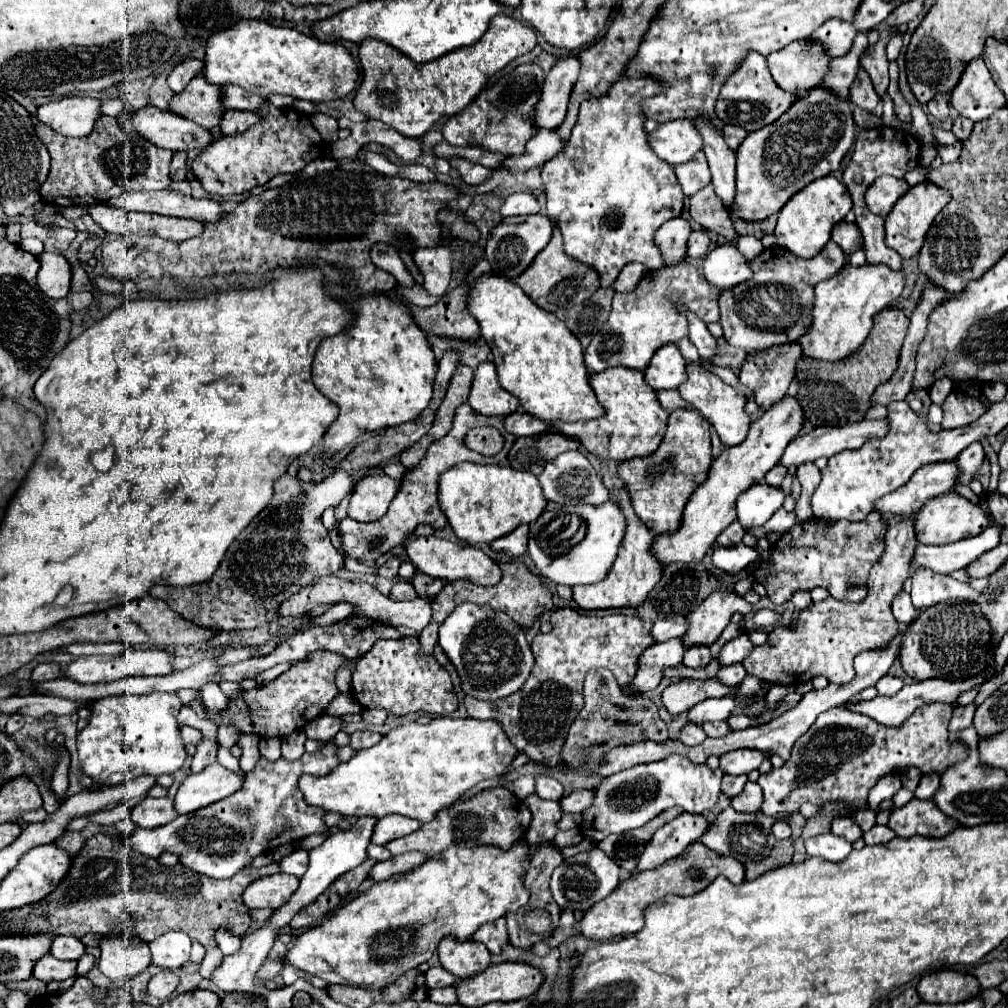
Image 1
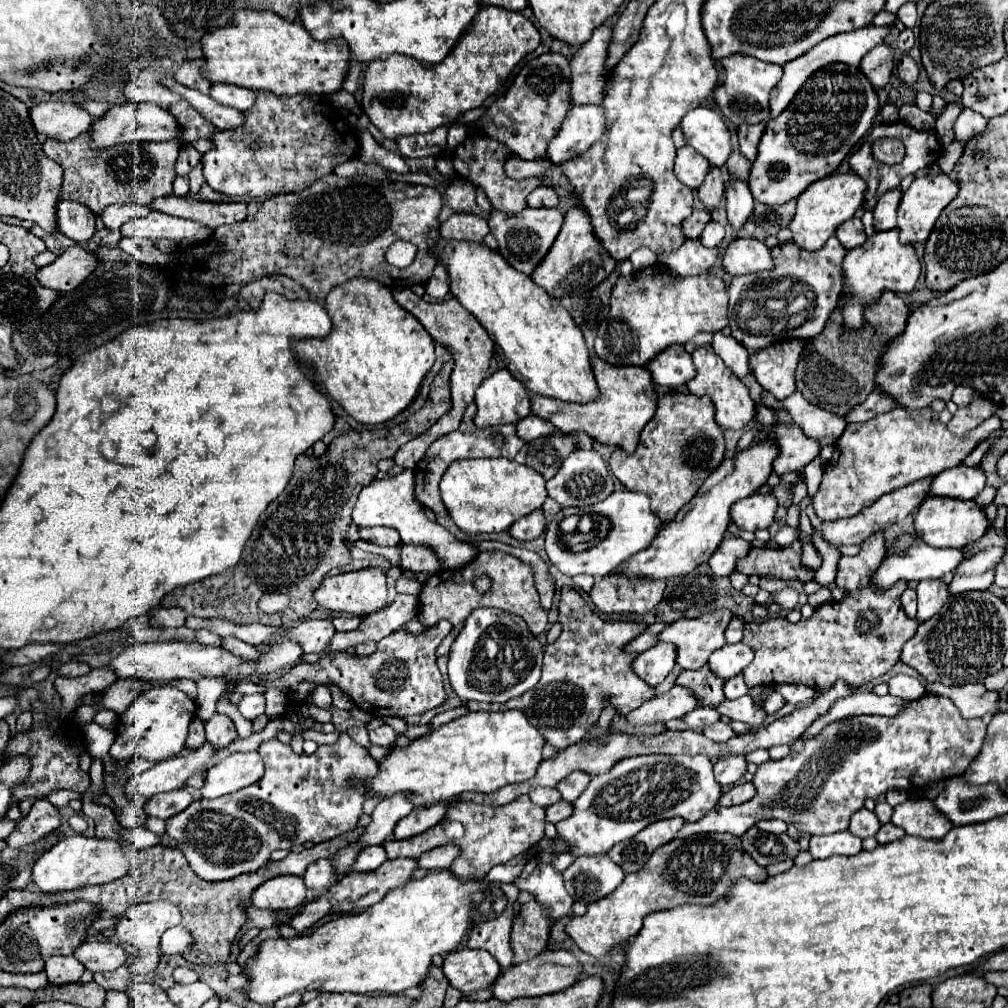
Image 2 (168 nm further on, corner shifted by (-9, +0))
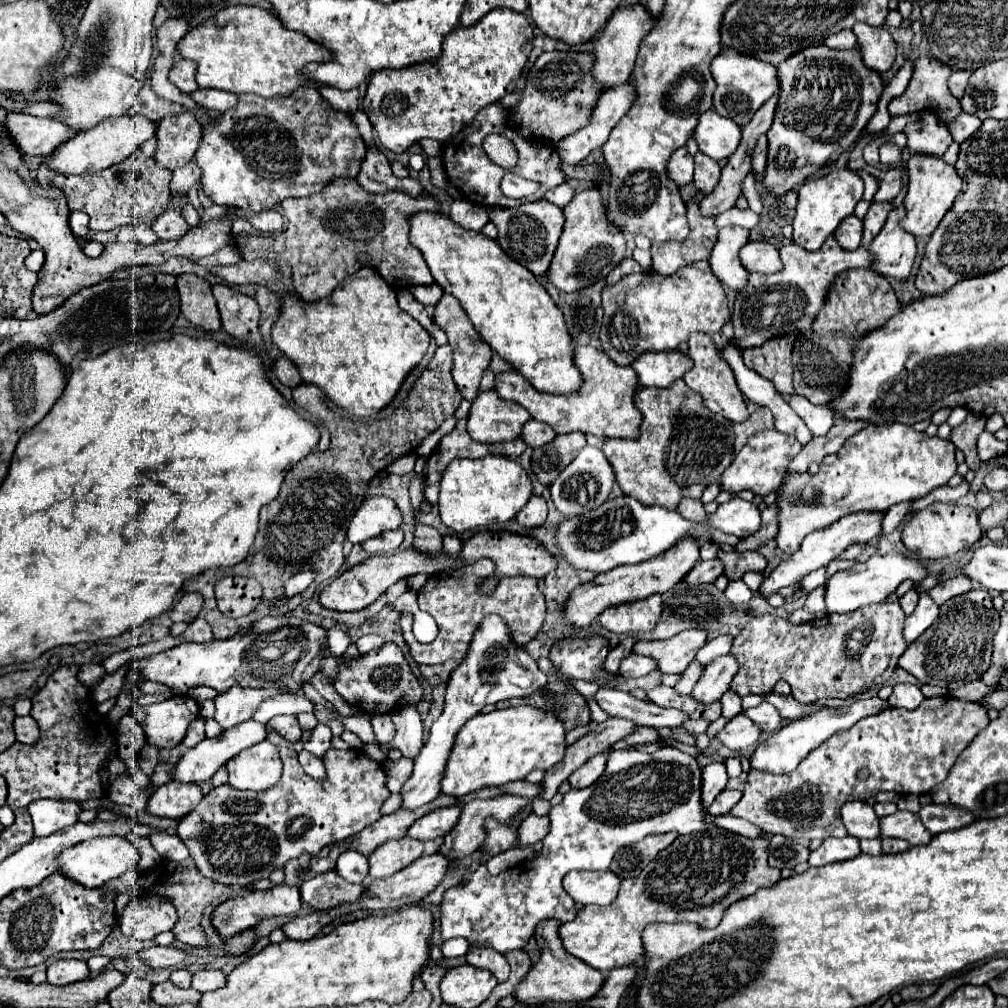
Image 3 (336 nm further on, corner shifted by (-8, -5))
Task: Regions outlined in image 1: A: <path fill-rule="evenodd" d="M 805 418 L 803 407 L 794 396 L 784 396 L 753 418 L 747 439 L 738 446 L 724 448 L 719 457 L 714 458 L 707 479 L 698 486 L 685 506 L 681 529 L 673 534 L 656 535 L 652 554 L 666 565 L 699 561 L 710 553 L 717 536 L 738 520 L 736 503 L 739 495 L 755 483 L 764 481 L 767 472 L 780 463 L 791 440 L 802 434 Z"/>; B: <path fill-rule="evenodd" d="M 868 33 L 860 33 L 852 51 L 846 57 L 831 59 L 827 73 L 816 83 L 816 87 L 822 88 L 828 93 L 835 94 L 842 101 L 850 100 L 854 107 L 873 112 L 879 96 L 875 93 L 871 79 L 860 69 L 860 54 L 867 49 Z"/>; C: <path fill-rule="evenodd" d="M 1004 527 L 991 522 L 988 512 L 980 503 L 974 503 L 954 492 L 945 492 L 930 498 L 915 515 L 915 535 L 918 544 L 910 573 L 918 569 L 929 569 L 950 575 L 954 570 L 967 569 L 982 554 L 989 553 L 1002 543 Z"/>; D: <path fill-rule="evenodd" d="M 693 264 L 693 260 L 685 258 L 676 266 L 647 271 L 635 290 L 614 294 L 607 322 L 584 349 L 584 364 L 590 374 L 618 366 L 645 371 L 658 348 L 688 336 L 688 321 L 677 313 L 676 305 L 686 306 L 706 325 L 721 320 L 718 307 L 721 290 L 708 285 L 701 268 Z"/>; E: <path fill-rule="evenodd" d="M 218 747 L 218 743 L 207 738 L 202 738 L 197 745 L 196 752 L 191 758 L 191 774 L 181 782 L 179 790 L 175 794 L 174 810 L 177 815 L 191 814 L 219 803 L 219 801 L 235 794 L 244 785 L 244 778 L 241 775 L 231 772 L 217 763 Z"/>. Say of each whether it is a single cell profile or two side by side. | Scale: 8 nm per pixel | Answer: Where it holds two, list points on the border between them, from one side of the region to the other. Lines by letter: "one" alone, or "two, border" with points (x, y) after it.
A: one
B: two, border (860, 69), (848, 89), (848, 98)
C: two, border (991, 522), (979, 533), (949, 544), (918, 543)
D: one
E: two, border (216, 762), (210, 763), (201, 771), (191, 773)

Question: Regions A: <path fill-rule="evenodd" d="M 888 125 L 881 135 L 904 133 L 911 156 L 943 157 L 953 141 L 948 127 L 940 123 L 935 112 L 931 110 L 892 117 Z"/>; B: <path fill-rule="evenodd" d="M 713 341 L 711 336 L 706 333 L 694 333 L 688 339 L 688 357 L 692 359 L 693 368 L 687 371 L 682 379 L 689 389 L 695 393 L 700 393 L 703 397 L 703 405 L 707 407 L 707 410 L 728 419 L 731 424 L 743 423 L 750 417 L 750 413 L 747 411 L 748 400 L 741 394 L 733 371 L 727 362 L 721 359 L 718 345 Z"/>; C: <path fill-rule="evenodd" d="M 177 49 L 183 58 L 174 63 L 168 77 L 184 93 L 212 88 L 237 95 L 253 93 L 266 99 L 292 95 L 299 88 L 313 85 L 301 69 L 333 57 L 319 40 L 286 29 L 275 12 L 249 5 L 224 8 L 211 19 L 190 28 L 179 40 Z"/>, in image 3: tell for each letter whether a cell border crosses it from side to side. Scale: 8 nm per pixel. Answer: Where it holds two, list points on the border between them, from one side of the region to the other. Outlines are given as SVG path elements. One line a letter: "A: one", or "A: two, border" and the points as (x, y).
A: one
B: one
C: two, border (183, 58), (190, 59), (197, 65), (195, 82), (199, 88)

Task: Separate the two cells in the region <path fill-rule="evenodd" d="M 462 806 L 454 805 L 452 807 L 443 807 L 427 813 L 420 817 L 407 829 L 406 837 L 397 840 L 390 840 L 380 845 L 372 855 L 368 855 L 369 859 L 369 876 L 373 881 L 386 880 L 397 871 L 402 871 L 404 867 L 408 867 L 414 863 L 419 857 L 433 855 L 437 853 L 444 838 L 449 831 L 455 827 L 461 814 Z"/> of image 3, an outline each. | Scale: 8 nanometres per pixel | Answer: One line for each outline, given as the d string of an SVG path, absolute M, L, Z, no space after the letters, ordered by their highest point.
M462 806L443 807L420 817L407 829L406 836L412 839L433 840L445 838L455 827L461 814Z
M406 836L387 841L380 845L372 855L368 855L369 876L373 881L386 880L390 875L414 863L419 857L437 853L443 843L442 837L419 840Z

